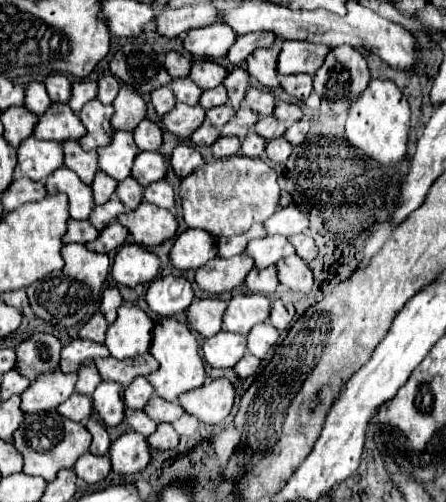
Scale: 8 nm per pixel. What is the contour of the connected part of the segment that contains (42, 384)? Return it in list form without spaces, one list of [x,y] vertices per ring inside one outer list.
[[[60,369],[40,375],[40,379],[34,379],[32,385],[20,395],[22,405],[20,409],[24,413],[40,413],[56,409],[62,401],[66,401],[74,393],[76,385],[76,373],[62,373]]]

